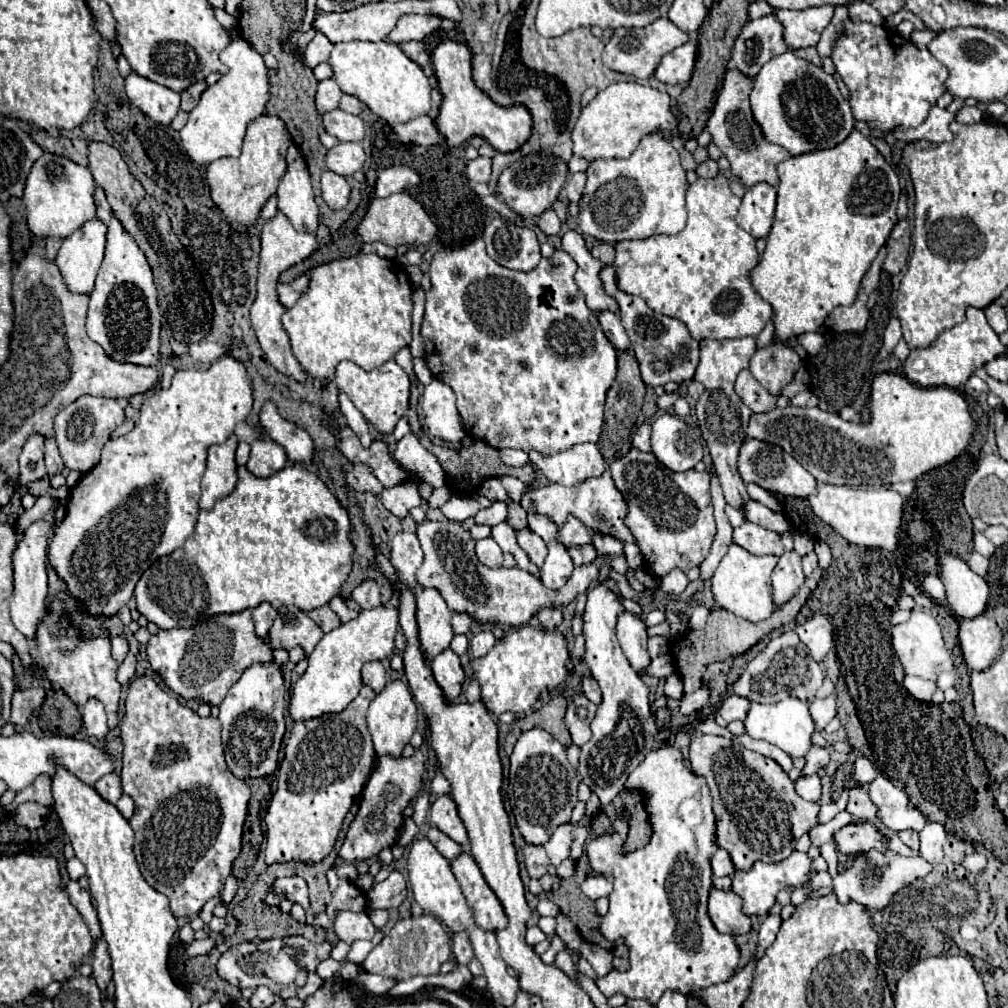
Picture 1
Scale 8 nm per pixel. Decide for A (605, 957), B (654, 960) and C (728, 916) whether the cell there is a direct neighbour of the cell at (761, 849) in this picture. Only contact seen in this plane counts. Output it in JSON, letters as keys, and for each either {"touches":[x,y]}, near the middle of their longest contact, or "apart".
{"A":"apart","B":{"touches":[712,804]},"C":"apart"}

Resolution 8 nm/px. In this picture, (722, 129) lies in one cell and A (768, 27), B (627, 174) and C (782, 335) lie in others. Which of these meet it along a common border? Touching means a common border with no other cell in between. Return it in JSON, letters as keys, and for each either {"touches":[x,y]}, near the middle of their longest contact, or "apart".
{"A":{"touches":[741,72]},"B":"apart","C":{"touches":[777,172]}}

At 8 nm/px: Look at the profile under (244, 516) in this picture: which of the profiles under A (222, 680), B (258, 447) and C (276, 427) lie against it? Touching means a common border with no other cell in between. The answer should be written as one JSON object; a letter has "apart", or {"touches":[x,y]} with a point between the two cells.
{"A":{"touches":[204,619]},"B":{"touches":[263,477]},"C":{"touches":[297,463]}}

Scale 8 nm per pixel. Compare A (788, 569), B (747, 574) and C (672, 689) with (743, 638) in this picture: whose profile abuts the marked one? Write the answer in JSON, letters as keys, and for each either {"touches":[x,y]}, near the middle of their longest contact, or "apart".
{"A":{"touches":[793,596]},"B":{"touches":[743,617]},"C":{"touches":[681,681]}}

